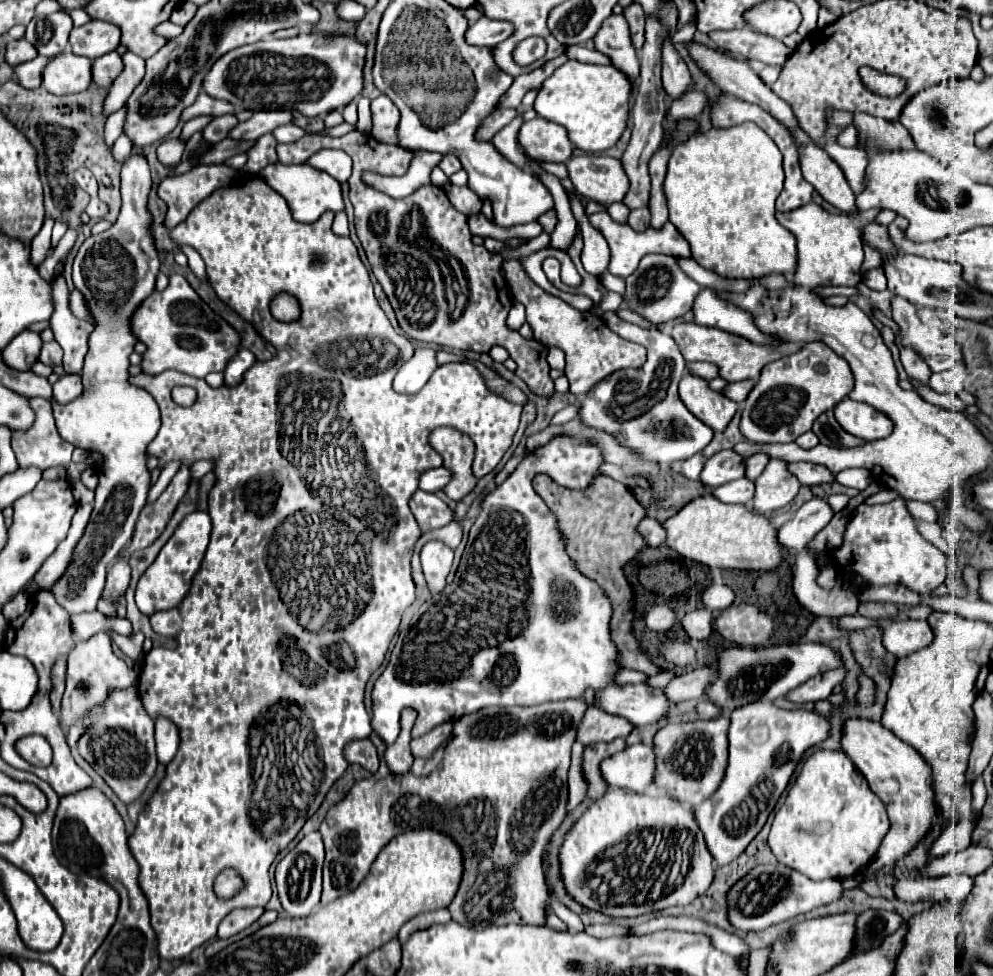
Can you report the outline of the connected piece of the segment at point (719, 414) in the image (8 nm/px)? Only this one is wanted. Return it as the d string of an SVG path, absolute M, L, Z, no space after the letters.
M686 372L680 382L680 398L686 408L714 432L724 430L738 410L736 402L726 398L722 392L710 390L706 380L690 372Z

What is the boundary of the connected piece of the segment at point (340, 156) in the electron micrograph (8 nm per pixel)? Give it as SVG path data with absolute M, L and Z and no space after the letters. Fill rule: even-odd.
M324 150L314 154L308 164L312 164L318 170L328 172L332 178L336 178L340 184L348 182L350 178L350 170L352 170L352 160L346 156L346 152L338 152L338 150Z

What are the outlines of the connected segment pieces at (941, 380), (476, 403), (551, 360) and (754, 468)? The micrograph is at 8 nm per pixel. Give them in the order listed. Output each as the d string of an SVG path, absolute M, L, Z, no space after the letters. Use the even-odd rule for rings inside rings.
M944 370L938 374L932 374L928 384L936 392L962 392L962 382L964 382L964 372L958 370Z
M248 178L244 184L230 184L226 188L216 190L208 200L202 200L186 216L186 220L182 220L170 232L170 238L178 246L182 246L182 244L192 246L202 256L202 260L206 264L208 280L210 280L212 288L216 290L218 298L222 302L226 302L228 306L232 306L242 318L252 322L254 328L260 334L264 334L264 338L270 344L278 344L276 358L268 360L268 362L256 362L244 374L244 380L238 386L234 386L234 388L228 388L228 386L210 388L204 380L188 376L188 374L182 374L182 372L176 372L176 370L166 370L166 372L156 374L156 376L138 374L138 376L130 378L132 384L148 390L154 396L154 400L158 402L158 406L160 406L162 428L160 428L158 436L152 440L152 444L148 448L150 456L158 456L160 458L160 468L166 462L170 462L170 460L180 460L182 464L194 464L194 462L204 460L204 458L216 460L216 468L214 468L214 472L216 472L216 486L210 492L210 510L208 510L208 514L212 518L212 536L210 536L210 544L208 544L208 550L204 554L204 560L202 560L198 572L194 574L190 592L184 596L184 600L176 608L166 610L166 612L156 612L150 618L150 624L152 624L154 632L172 636L176 640L178 648L176 650L166 650L166 648L150 650L148 656L144 656L144 666L142 666L140 684L138 684L138 690L140 690L140 696L142 696L146 712L152 718L162 714L162 716L174 720L178 724L178 728L180 728L178 754L168 764L166 778L162 780L162 784L158 786L158 790L154 792L150 802L146 804L144 812L138 818L138 826L136 826L134 834L130 836L130 850L132 850L134 858L140 864L140 888L144 890L144 894L148 898L151 926L154 928L156 936L158 936L160 958L164 958L164 960L186 958L192 950L200 948L202 944L206 944L210 940L216 940L218 924L234 908L254 908L254 906L266 906L268 904L268 900L272 896L272 886L270 886L270 876L268 876L270 864L274 862L278 852L284 850L296 838L296 834L300 832L304 822L320 808L320 804L322 804L324 796L328 794L328 790L332 788L332 784L348 768L348 760L344 758L344 746L348 742L352 742L352 740L360 740L360 738L368 738L370 736L372 726L370 726L370 716L368 716L366 706L364 706L366 682L382 666L384 656L388 652L388 646L390 646L394 634L398 632L402 614L416 600L416 584L412 580L410 561L413 547L422 532L418 522L416 522L416 518L410 512L408 502L412 494L418 490L420 474L424 474L430 468L442 466L442 456L428 442L430 432L436 426L454 426L460 432L470 434L474 444L476 444L474 474L478 478L482 478L482 476L490 474L498 466L498 462L502 460L504 452L510 448L512 436L518 430L518 422L520 422L520 414L522 414L522 406L520 404L514 404L514 402L506 400L504 396L500 396L498 392L494 392L494 390L490 390L486 386L484 376L480 374L480 370L472 362L452 362L452 364L440 366L432 374L428 384L418 394L408 396L408 394L394 392L392 380L394 380L396 372L400 370L400 366L406 360L412 358L414 344L406 336L400 336L392 328L390 320L386 318L384 310L380 308L380 304L378 304L378 300L376 300L376 296L372 292L370 274L364 268L356 246L352 244L350 238L340 238L340 236L336 236L332 232L332 220L334 220L334 212L326 212L312 224L296 222L292 218L292 214L290 214L290 208L286 204L284 196L274 192L262 178ZM314 256L322 256L324 258L322 266L312 266L312 258ZM278 292L290 292L290 294L294 294L300 300L300 306L302 306L300 320L286 324L286 322L278 322L278 320L272 318L272 314L268 310L268 302ZM346 340L356 340L358 348L346 344ZM178 384L192 386L198 392L198 398L196 398L194 406L180 408L178 404L174 404L170 392ZM286 400L292 400L292 412L304 412L306 404L310 404L310 418L312 416L316 420L318 420L318 416L322 418L322 438L308 438L308 426L302 426L302 424L300 424L302 432L298 432L298 420L290 420L290 412L286 412ZM280 444L288 444L290 458L292 458L292 462L298 462L298 468L292 466L282 456ZM326 476L334 478L334 482L326 482ZM346 478L350 478L350 480L356 478L356 482L346 484ZM224 868L236 868L244 876L244 880L248 882L248 888L244 892L240 892L238 896L230 898L230 900L216 898L216 894L212 890L212 884L214 884L216 876Z
M550 348L550 352L548 352L548 364L552 368L564 370L564 352L560 348Z
M758 452L758 454L750 456L750 460L746 460L746 476L756 480L762 474L764 466L768 464L768 460L770 460L770 456L764 454L764 452Z

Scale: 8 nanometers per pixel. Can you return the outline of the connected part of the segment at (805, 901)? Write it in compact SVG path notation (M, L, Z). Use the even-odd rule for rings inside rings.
M762 864L748 872L734 888L728 892L728 918L730 922L744 932L752 930L764 930L772 924L796 918L798 914L806 914L818 906L836 902L842 898L846 888L842 886L840 880L822 880L814 882L808 876L778 864Z

